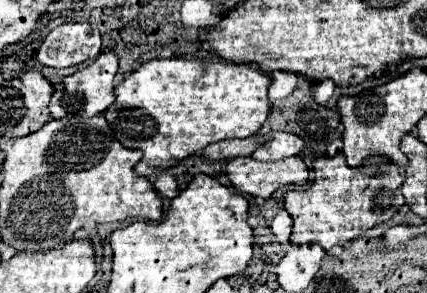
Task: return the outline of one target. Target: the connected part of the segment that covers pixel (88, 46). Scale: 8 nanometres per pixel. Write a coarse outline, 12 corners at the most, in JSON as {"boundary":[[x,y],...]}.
{"boundary":[[88,22],[48,32],[38,62],[68,68],[100,54]]}

